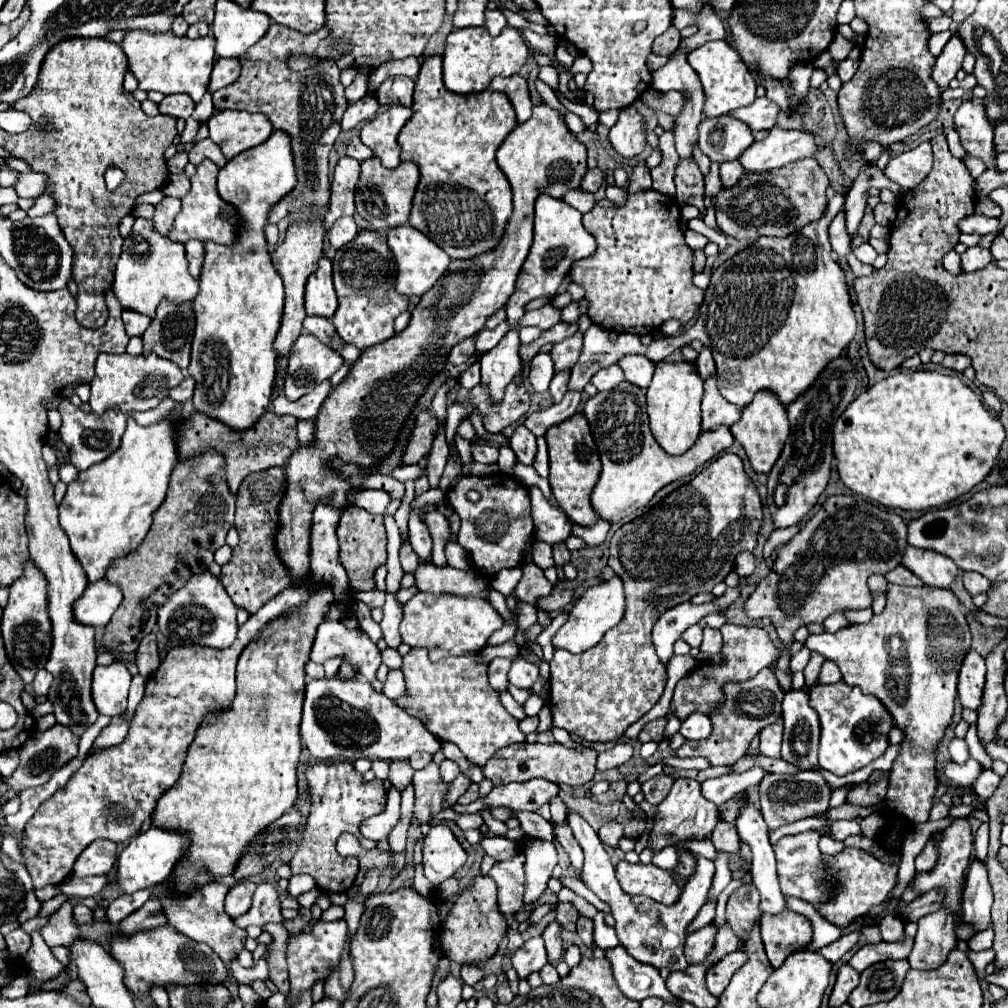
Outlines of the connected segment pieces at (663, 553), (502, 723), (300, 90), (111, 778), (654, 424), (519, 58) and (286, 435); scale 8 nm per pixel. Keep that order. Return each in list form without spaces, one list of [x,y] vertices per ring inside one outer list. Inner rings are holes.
[[[725,453],[717,461],[711,461],[687,485],[675,489],[647,513],[617,529],[611,537],[609,567],[623,579],[625,615],[619,625],[605,633],[597,647],[589,649],[589,653],[573,655],[561,649],[555,651],[549,663],[549,707],[553,713],[553,727],[561,727],[587,743],[607,743],[621,739],[623,731],[659,701],[667,683],[667,669],[659,661],[651,641],[653,625],[667,609],[689,601],[699,591],[711,591],[713,585],[721,583],[733,571],[737,553],[755,549],[761,523],[763,505],[755,485],[743,471],[743,461],[733,453]]]
[[[411,649],[403,657],[401,671],[407,691],[405,699],[397,699],[397,703],[411,717],[417,717],[435,737],[455,743],[471,763],[485,765],[495,751],[525,741],[525,735],[517,727],[519,721],[509,717],[505,707],[497,701],[499,695],[487,679],[487,663],[479,661],[477,653],[447,657],[433,663],[427,657],[427,649]]]
[[[271,23],[269,33],[253,45],[253,49],[247,49],[239,61],[241,61],[241,75],[235,83],[223,87],[221,91],[213,93],[213,104],[217,109],[237,109],[237,111],[249,111],[252,113],[265,113],[275,129],[287,133],[291,138],[291,146],[294,156],[294,164],[299,168],[301,181],[299,185],[277,203],[269,215],[271,223],[279,223],[289,213],[301,211],[303,207],[317,207],[317,209],[329,209],[329,193],[331,193],[331,181],[329,181],[329,151],[341,131],[341,117],[347,109],[347,101],[343,97],[343,85],[339,81],[339,69],[333,65],[333,61],[323,61],[321,65],[315,65],[313,69],[293,73],[287,69],[287,53],[311,53],[321,39],[329,35],[327,29],[317,29],[315,33],[303,35],[299,31],[293,31],[285,25]]]
[[[317,505],[317,509],[313,511],[311,585],[303,583],[301,587],[287,587],[277,597],[273,597],[269,603],[265,603],[255,615],[249,617],[249,621],[245,625],[239,627],[237,639],[233,641],[231,647],[225,647],[225,649],[213,649],[213,647],[201,647],[201,645],[173,647],[167,653],[167,657],[161,661],[155,675],[147,679],[145,697],[141,699],[141,703],[135,709],[129,733],[123,739],[123,743],[119,743],[115,747],[109,747],[109,749],[101,749],[95,755],[87,757],[85,763],[81,765],[81,769],[71,775],[67,785],[61,787],[51,799],[47,799],[37,809],[37,813],[27,821],[27,825],[23,829],[19,849],[21,849],[21,855],[23,855],[23,865],[27,867],[35,889],[41,889],[45,885],[59,885],[61,881],[65,881],[73,871],[73,863],[75,863],[77,855],[91,841],[109,839],[109,841],[121,843],[121,841],[127,841],[129,837],[133,837],[135,833],[139,833],[143,821],[153,813],[159,797],[177,783],[177,779],[181,775],[185,755],[187,755],[187,747],[195,739],[195,731],[199,729],[201,721],[209,713],[219,713],[223,709],[229,709],[229,705],[235,697],[235,665],[237,665],[237,659],[239,659],[241,651],[247,647],[247,643],[251,643],[255,639],[255,635],[263,629],[265,623],[269,623],[273,617],[279,617],[281,613],[289,611],[291,607],[297,607],[303,601],[307,601],[317,583],[331,583],[333,585],[335,603],[339,603],[343,599],[343,595],[349,589],[349,581],[347,581],[347,573],[345,573],[345,569],[339,561],[339,539],[337,539],[337,533],[335,533],[339,519],[341,519],[341,509],[333,509],[331,505]]]
[[[665,363],[655,365],[653,381],[647,389],[647,415],[649,427],[655,441],[669,455],[683,455],[693,447],[701,435],[701,402],[703,398],[703,379],[699,377],[693,363]]]
[[[485,27],[453,29],[447,37],[443,53],[443,81],[453,93],[479,93],[489,87],[493,77],[509,77],[519,73],[527,57],[529,51],[519,29],[505,27],[499,37],[491,37]]]
[[[267,411],[259,417],[259,421],[243,431],[229,429],[229,425],[209,417],[195,413],[185,419],[185,433],[181,433],[181,459],[193,455],[193,453],[203,453],[209,447],[215,447],[225,455],[227,463],[227,481],[231,493],[237,493],[241,481],[253,473],[253,471],[265,471],[269,467],[283,467],[291,453],[299,447],[297,441],[297,431],[295,431],[297,419],[293,415],[277,415],[273,411]]]

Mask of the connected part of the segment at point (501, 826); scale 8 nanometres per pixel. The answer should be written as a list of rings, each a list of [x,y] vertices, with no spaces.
[[[483,809],[483,811],[479,811],[479,815],[483,817],[483,821],[485,821],[485,825],[489,827],[489,831],[495,831],[495,833],[499,833],[501,837],[505,837],[505,833],[507,833],[507,825],[505,825],[503,821],[495,819],[495,817],[489,813],[489,809]]]

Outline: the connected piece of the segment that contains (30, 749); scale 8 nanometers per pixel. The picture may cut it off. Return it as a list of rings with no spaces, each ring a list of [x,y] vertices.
[[[57,723],[43,733],[37,731],[37,733],[33,733],[33,737],[29,737],[29,741],[25,741],[25,745],[21,747],[23,751],[19,751],[21,761],[19,761],[17,771],[9,777],[3,777],[3,783],[9,789],[13,789],[15,793],[21,793],[23,789],[29,789],[29,787],[39,787],[39,785],[47,783],[57,769],[61,769],[65,763],[69,763],[73,757],[77,757],[77,751],[79,751],[77,747],[79,747],[79,737],[73,735],[71,729],[65,725]]]

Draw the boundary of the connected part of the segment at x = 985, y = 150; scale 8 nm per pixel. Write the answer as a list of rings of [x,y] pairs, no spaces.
[[[967,99],[959,105],[953,115],[955,131],[961,137],[961,145],[967,153],[985,161],[987,169],[995,169],[993,155],[993,125],[985,115],[985,105],[981,101]]]

